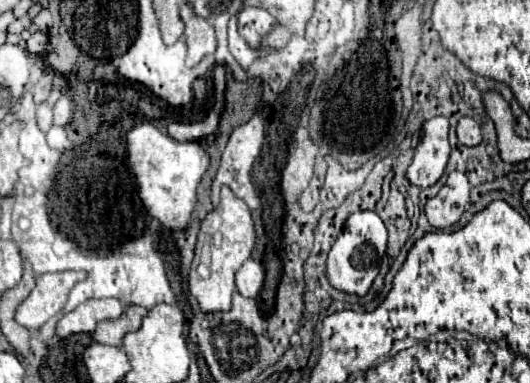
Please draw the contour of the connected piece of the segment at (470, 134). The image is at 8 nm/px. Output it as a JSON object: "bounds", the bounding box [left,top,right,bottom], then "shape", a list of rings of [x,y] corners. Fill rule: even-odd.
{"bounds":[457,117,481,147],"shape":[[[463,117],[463,121],[459,121],[459,125],[457,125],[457,137],[459,137],[459,143],[463,143],[467,147],[479,145],[481,143],[479,123],[471,117]]]}

